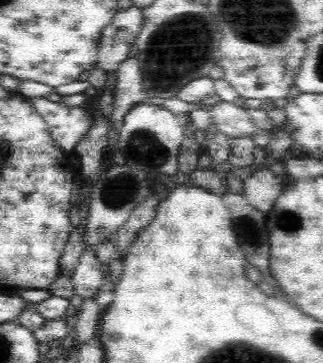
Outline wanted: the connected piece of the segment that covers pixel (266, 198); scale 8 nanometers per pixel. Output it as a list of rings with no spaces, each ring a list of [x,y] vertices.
[[[258,167],[244,179],[243,194],[249,205],[267,215],[283,191],[283,180],[269,168]]]

